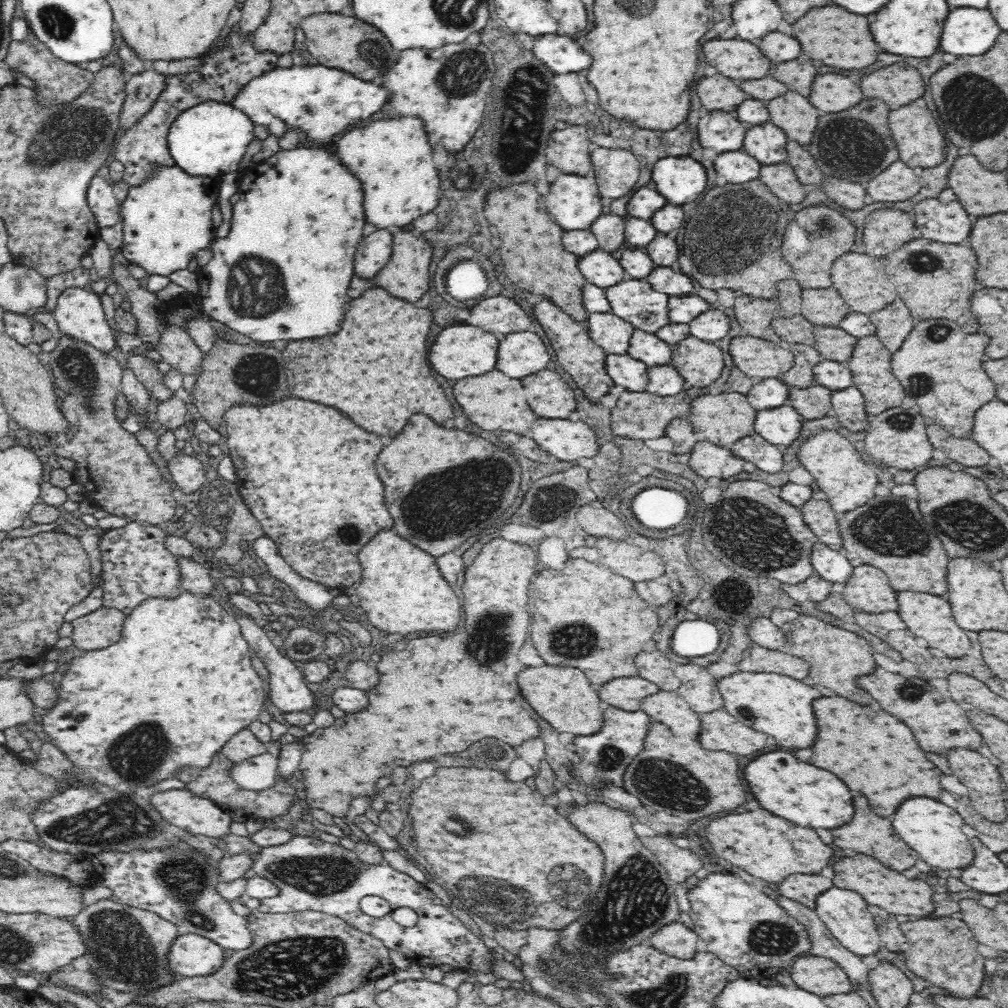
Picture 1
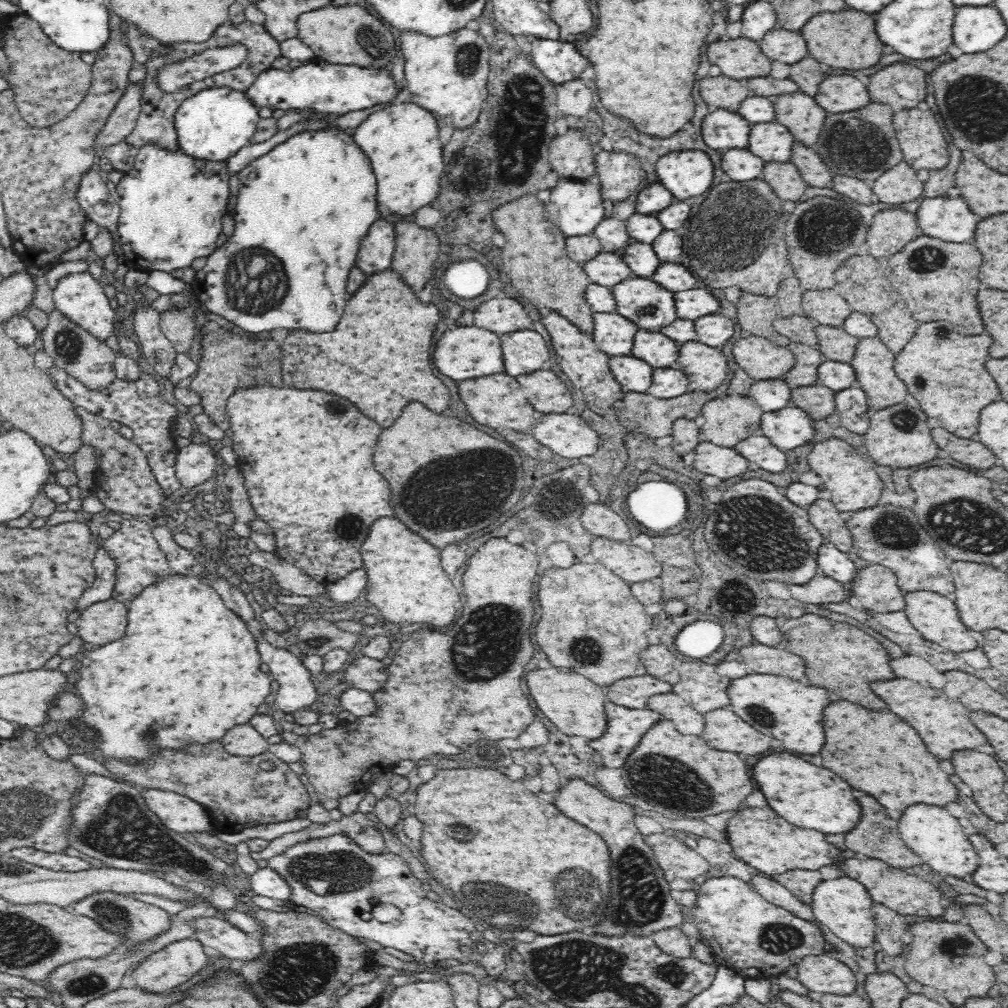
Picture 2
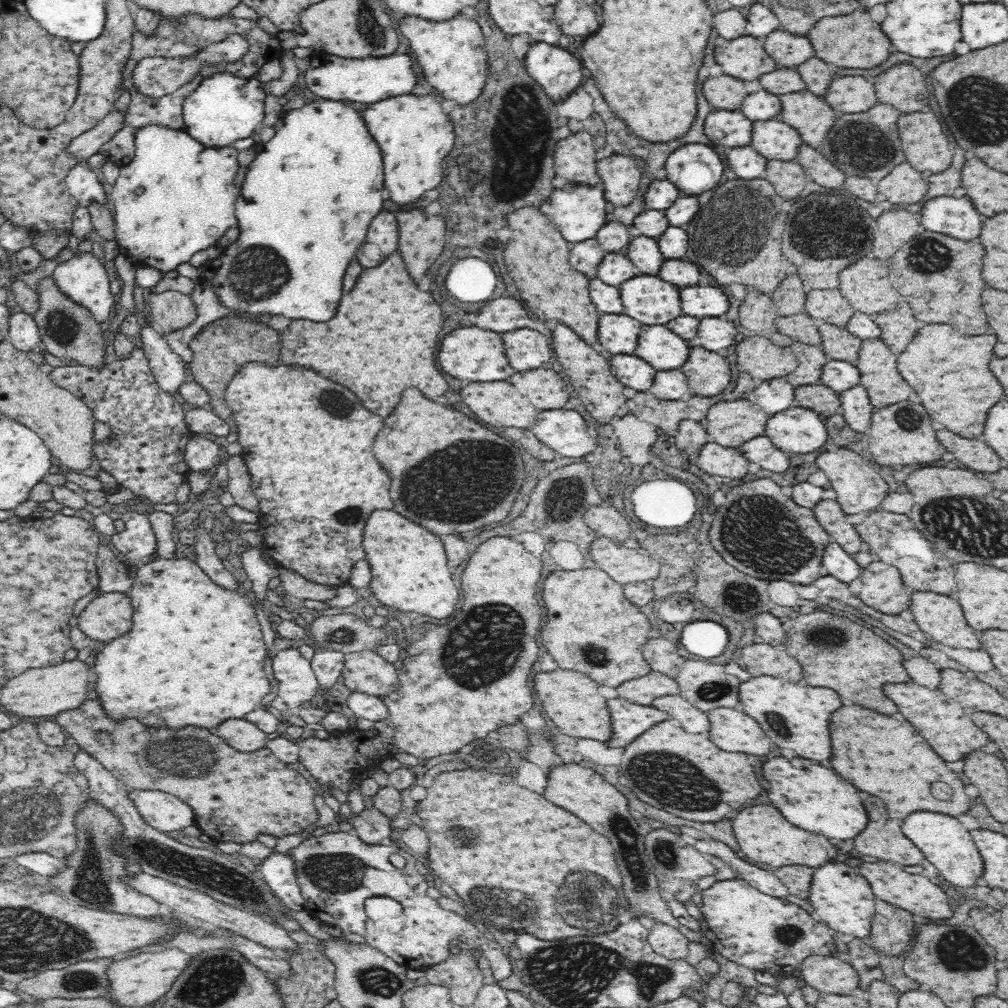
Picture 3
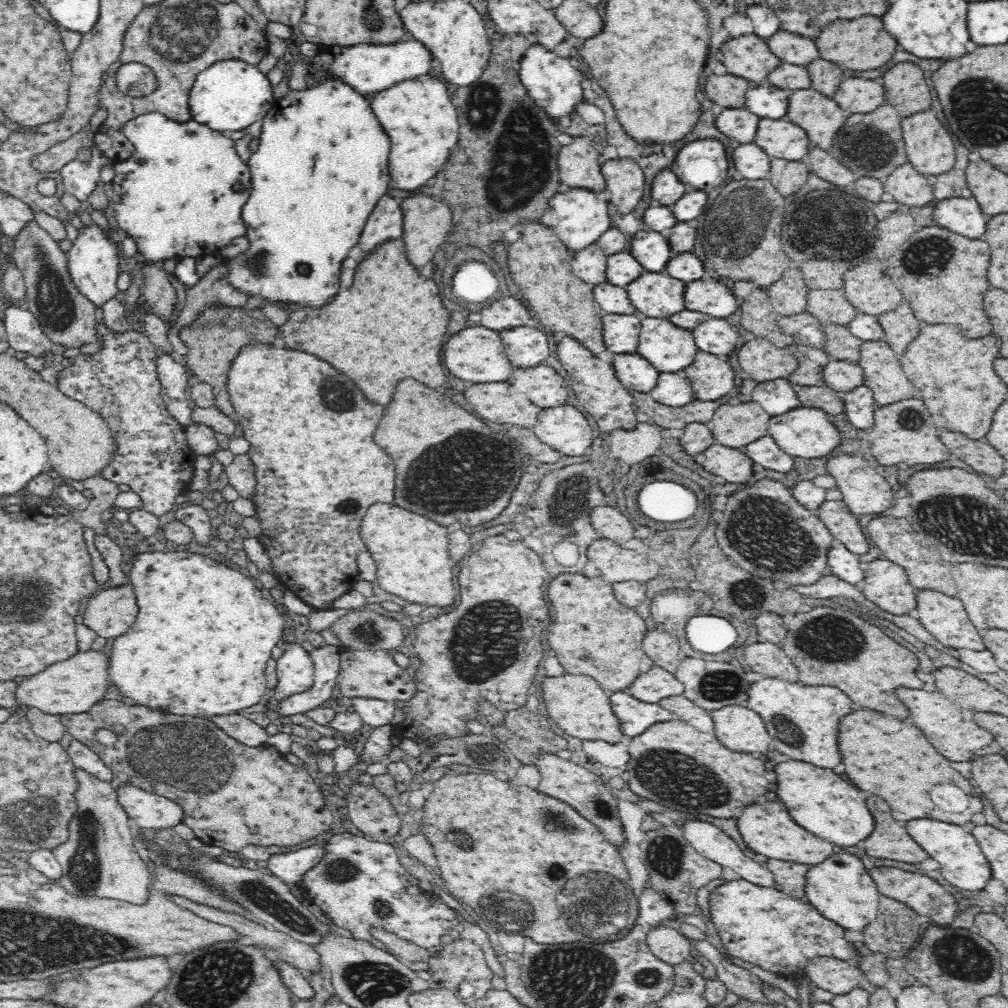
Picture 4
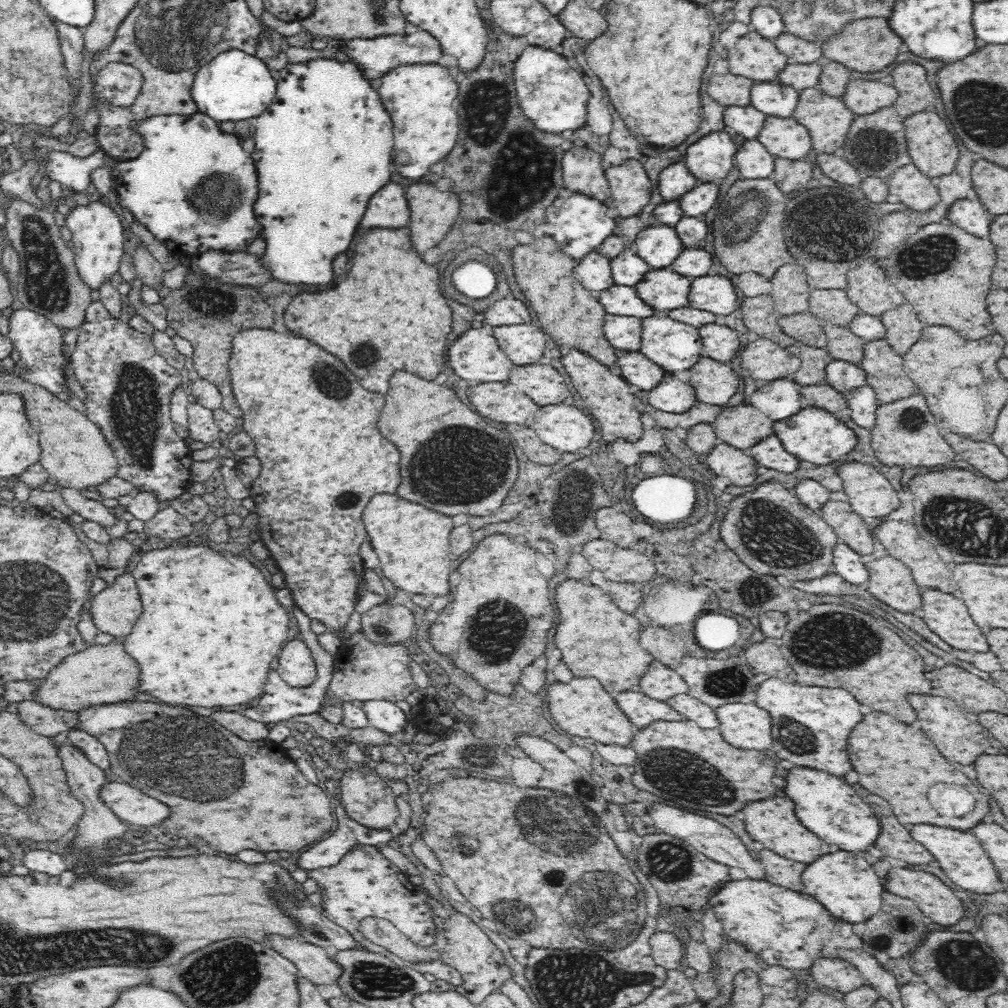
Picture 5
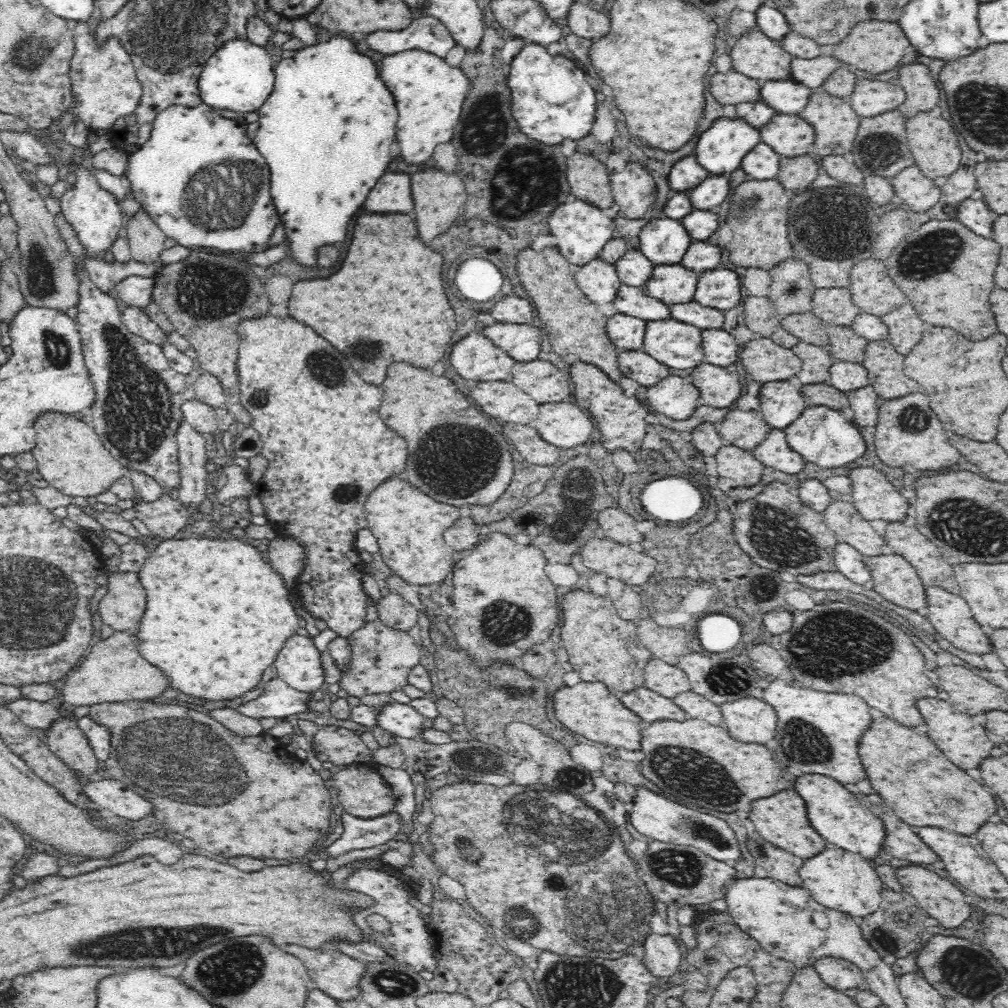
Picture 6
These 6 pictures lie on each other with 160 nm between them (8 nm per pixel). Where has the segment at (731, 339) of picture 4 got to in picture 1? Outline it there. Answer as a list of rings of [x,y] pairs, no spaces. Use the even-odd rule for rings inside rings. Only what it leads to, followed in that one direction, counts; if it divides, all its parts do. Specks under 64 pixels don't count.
[[[711,308],[692,320],[689,327],[692,336],[717,344],[730,332],[730,320],[722,308]]]

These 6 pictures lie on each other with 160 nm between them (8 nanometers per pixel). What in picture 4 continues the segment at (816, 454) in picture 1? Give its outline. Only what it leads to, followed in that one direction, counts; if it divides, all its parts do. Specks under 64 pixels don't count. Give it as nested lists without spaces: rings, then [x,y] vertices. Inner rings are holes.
[[[839,454],[837,457],[830,458],[826,464],[828,473],[837,481],[837,486],[842,493],[842,500],[855,515],[880,514],[887,512],[894,504],[894,492],[890,484],[886,482],[884,476],[880,476],[874,468],[864,458],[858,456],[846,456]]]

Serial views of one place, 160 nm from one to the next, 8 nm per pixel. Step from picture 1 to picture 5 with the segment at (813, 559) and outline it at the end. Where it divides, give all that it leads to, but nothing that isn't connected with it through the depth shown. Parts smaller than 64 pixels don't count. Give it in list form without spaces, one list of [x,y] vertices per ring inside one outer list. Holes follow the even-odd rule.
[[[838,541],[834,547],[833,563],[836,567],[836,573],[852,584],[859,585],[869,579],[866,559],[844,542]]]

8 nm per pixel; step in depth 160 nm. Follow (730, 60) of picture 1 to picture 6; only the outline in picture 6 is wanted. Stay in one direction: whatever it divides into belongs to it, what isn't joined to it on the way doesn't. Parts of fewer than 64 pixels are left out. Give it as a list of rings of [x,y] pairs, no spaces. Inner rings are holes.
[[[755,29],[734,44],[734,68],[756,80],[784,80],[790,76],[792,59],[779,42]]]

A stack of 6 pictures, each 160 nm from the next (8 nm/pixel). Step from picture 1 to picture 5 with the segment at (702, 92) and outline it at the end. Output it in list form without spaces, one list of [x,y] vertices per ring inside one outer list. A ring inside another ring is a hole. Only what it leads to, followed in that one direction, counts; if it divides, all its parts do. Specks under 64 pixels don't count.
[[[724,74],[724,76],[712,76],[708,82],[708,94],[724,106],[732,104],[748,104],[750,102],[750,90],[754,82],[744,78],[744,76],[734,76],[734,74]]]

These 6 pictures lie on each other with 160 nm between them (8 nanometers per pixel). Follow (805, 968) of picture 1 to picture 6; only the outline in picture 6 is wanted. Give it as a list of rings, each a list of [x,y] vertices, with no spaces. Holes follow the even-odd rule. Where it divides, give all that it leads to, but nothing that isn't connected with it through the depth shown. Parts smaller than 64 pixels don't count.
[[[825,957],[819,959],[813,968],[822,977],[822,980],[832,988],[848,990],[848,988],[865,987],[865,975],[860,968],[843,959]]]

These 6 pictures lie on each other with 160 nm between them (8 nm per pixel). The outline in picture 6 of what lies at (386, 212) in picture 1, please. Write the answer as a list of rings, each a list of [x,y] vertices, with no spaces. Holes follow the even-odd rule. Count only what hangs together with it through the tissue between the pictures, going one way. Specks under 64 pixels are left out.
[[[417,48],[382,56],[382,78],[392,90],[400,110],[396,136],[402,156],[410,165],[422,164],[438,144],[451,140],[472,81],[459,66],[450,66],[444,58]]]

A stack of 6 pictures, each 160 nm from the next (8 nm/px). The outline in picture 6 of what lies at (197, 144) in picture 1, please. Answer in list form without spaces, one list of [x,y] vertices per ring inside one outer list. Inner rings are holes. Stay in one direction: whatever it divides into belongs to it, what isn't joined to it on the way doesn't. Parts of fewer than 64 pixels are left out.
[[[235,37],[224,43],[205,62],[198,80],[200,96],[204,104],[219,112],[230,110],[250,112],[258,110],[274,88],[274,69],[270,55],[262,45],[246,37]]]

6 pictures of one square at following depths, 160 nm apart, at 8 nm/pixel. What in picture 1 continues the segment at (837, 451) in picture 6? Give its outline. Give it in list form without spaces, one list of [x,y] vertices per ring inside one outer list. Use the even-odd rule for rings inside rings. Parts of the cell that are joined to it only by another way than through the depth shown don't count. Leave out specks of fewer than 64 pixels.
[[[791,404],[760,410],[754,422],[755,433],[776,447],[788,447],[802,432],[803,416]]]

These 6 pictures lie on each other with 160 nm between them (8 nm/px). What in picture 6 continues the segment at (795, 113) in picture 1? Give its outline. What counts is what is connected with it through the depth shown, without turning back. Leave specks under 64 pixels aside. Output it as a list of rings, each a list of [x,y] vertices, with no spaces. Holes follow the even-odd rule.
[[[824,90],[814,92],[810,102],[806,104],[804,111],[800,113],[803,120],[808,121],[816,131],[816,138],[812,146],[813,152],[822,157],[828,155],[844,156],[854,148],[859,126],[862,118],[852,110],[852,106],[848,102],[844,102],[842,98],[830,96]]]

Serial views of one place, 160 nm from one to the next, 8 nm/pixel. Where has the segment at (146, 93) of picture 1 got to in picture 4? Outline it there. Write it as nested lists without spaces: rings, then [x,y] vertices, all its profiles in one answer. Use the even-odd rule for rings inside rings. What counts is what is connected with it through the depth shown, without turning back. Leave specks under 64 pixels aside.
[[[81,129],[74,136],[70,136],[68,140],[58,142],[44,152],[31,156],[29,163],[36,172],[57,173],[57,170],[62,168],[70,159],[77,158],[79,148],[90,149],[94,145],[94,132],[90,129],[89,131]]]

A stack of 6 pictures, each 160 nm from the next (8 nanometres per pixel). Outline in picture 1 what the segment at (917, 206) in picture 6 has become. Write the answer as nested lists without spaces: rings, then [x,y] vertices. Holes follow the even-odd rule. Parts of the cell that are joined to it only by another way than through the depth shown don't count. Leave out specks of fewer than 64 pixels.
[[[902,159],[890,164],[882,174],[870,180],[867,193],[874,202],[902,202],[921,191],[922,182],[916,178],[914,169]]]

